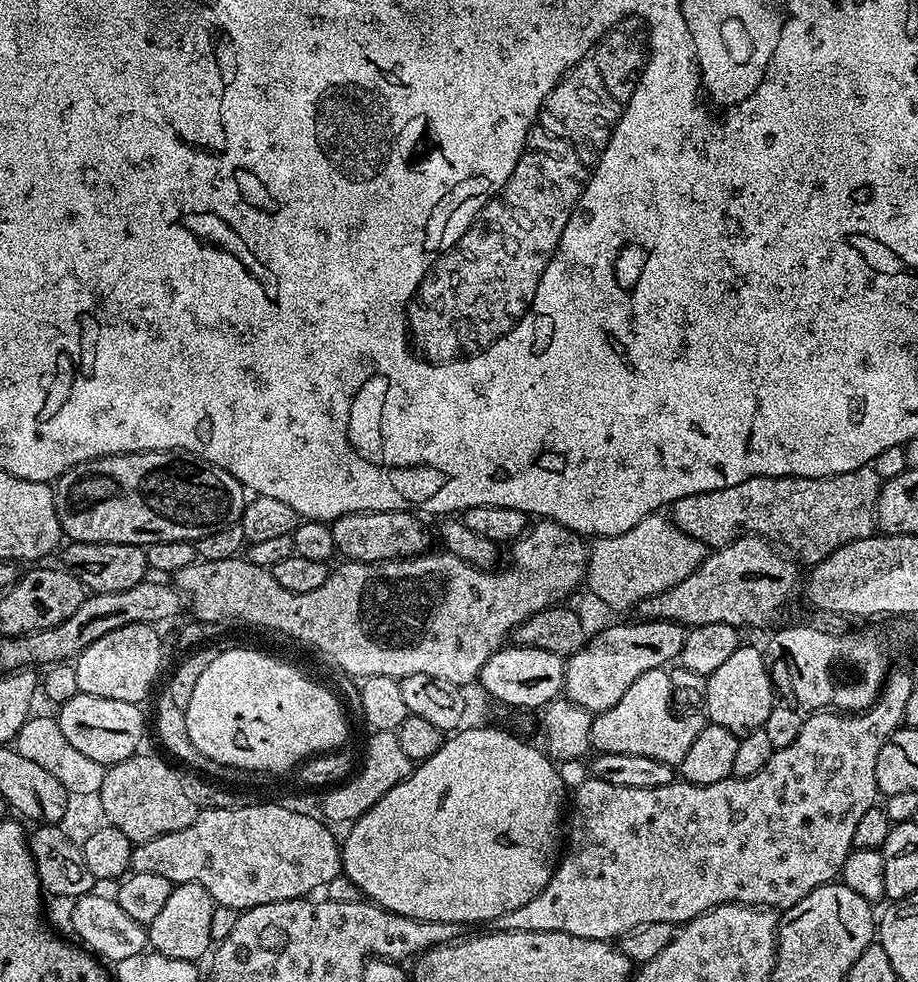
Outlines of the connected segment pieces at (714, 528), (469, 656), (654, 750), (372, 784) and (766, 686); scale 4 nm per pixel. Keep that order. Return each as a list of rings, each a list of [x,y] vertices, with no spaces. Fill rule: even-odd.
[[[870,466],[822,478],[755,476],[738,486],[674,501],[670,519],[712,550],[725,548],[741,536],[763,536],[785,549],[800,552],[801,558],[813,565],[834,554],[834,550],[873,535],[881,483]]]
[[[537,519],[529,527],[528,531],[511,545],[513,568],[508,568],[505,572],[501,570],[485,570],[476,568],[472,564],[462,562],[453,552],[447,550],[429,550],[423,556],[407,556],[405,560],[387,560],[381,564],[357,564],[355,562],[341,563],[341,568],[333,567],[329,571],[326,582],[318,586],[318,590],[310,590],[310,594],[294,594],[291,590],[286,590],[283,586],[278,586],[278,581],[274,578],[272,569],[254,566],[249,560],[237,558],[235,560],[223,560],[222,562],[206,562],[197,559],[196,563],[186,566],[186,570],[178,570],[174,573],[174,583],[181,593],[186,597],[190,605],[190,612],[200,620],[205,620],[208,624],[220,624],[223,620],[241,620],[244,624],[253,624],[256,628],[269,628],[272,632],[281,632],[284,636],[289,636],[292,640],[297,640],[300,644],[309,644],[312,648],[317,648],[324,656],[329,656],[338,667],[344,672],[349,672],[355,678],[373,676],[374,674],[386,674],[387,676],[402,677],[410,674],[430,674],[439,680],[445,680],[457,686],[465,686],[479,677],[482,666],[486,666],[486,658],[494,654],[499,648],[505,647],[506,641],[511,637],[512,631],[521,624],[530,614],[534,614],[543,608],[550,608],[559,605],[576,587],[581,587],[588,571],[588,549],[585,537],[578,532],[571,532],[569,528],[564,528],[561,524],[556,524],[553,520]]]
[[[664,668],[646,670],[610,710],[599,713],[592,722],[592,748],[597,753],[642,754],[658,762],[678,766],[686,758],[694,738],[704,729],[705,721],[696,714],[677,714],[671,698],[671,678]]]
[[[373,731],[371,735],[368,745],[364,748],[364,765],[361,768],[359,765],[351,778],[345,779],[339,786],[324,792],[328,793],[324,796],[322,816],[325,821],[331,822],[333,825],[348,826],[358,818],[362,818],[362,814],[366,814],[366,810],[370,810],[370,806],[374,806],[374,802],[378,802],[378,798],[385,796],[391,788],[398,786],[398,782],[402,782],[412,773],[414,762],[410,758],[406,758],[406,753],[398,743],[395,732]]]
[[[742,646],[734,650],[734,654],[730,654],[730,658],[726,658],[726,662],[722,662],[722,666],[718,666],[718,670],[711,672],[706,679],[702,708],[708,711],[707,719],[711,723],[722,726],[739,737],[764,727],[778,696],[772,693],[774,676],[769,661],[760,648]]]

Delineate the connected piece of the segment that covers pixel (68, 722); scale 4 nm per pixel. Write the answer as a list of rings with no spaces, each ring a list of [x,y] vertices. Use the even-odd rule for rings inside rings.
[[[79,691],[74,698],[70,698],[70,702],[59,705],[58,719],[62,734],[66,734],[66,742],[70,742],[70,746],[86,754],[86,758],[94,758],[94,762],[111,766],[141,751],[140,743],[144,740],[142,709],[140,704]]]

